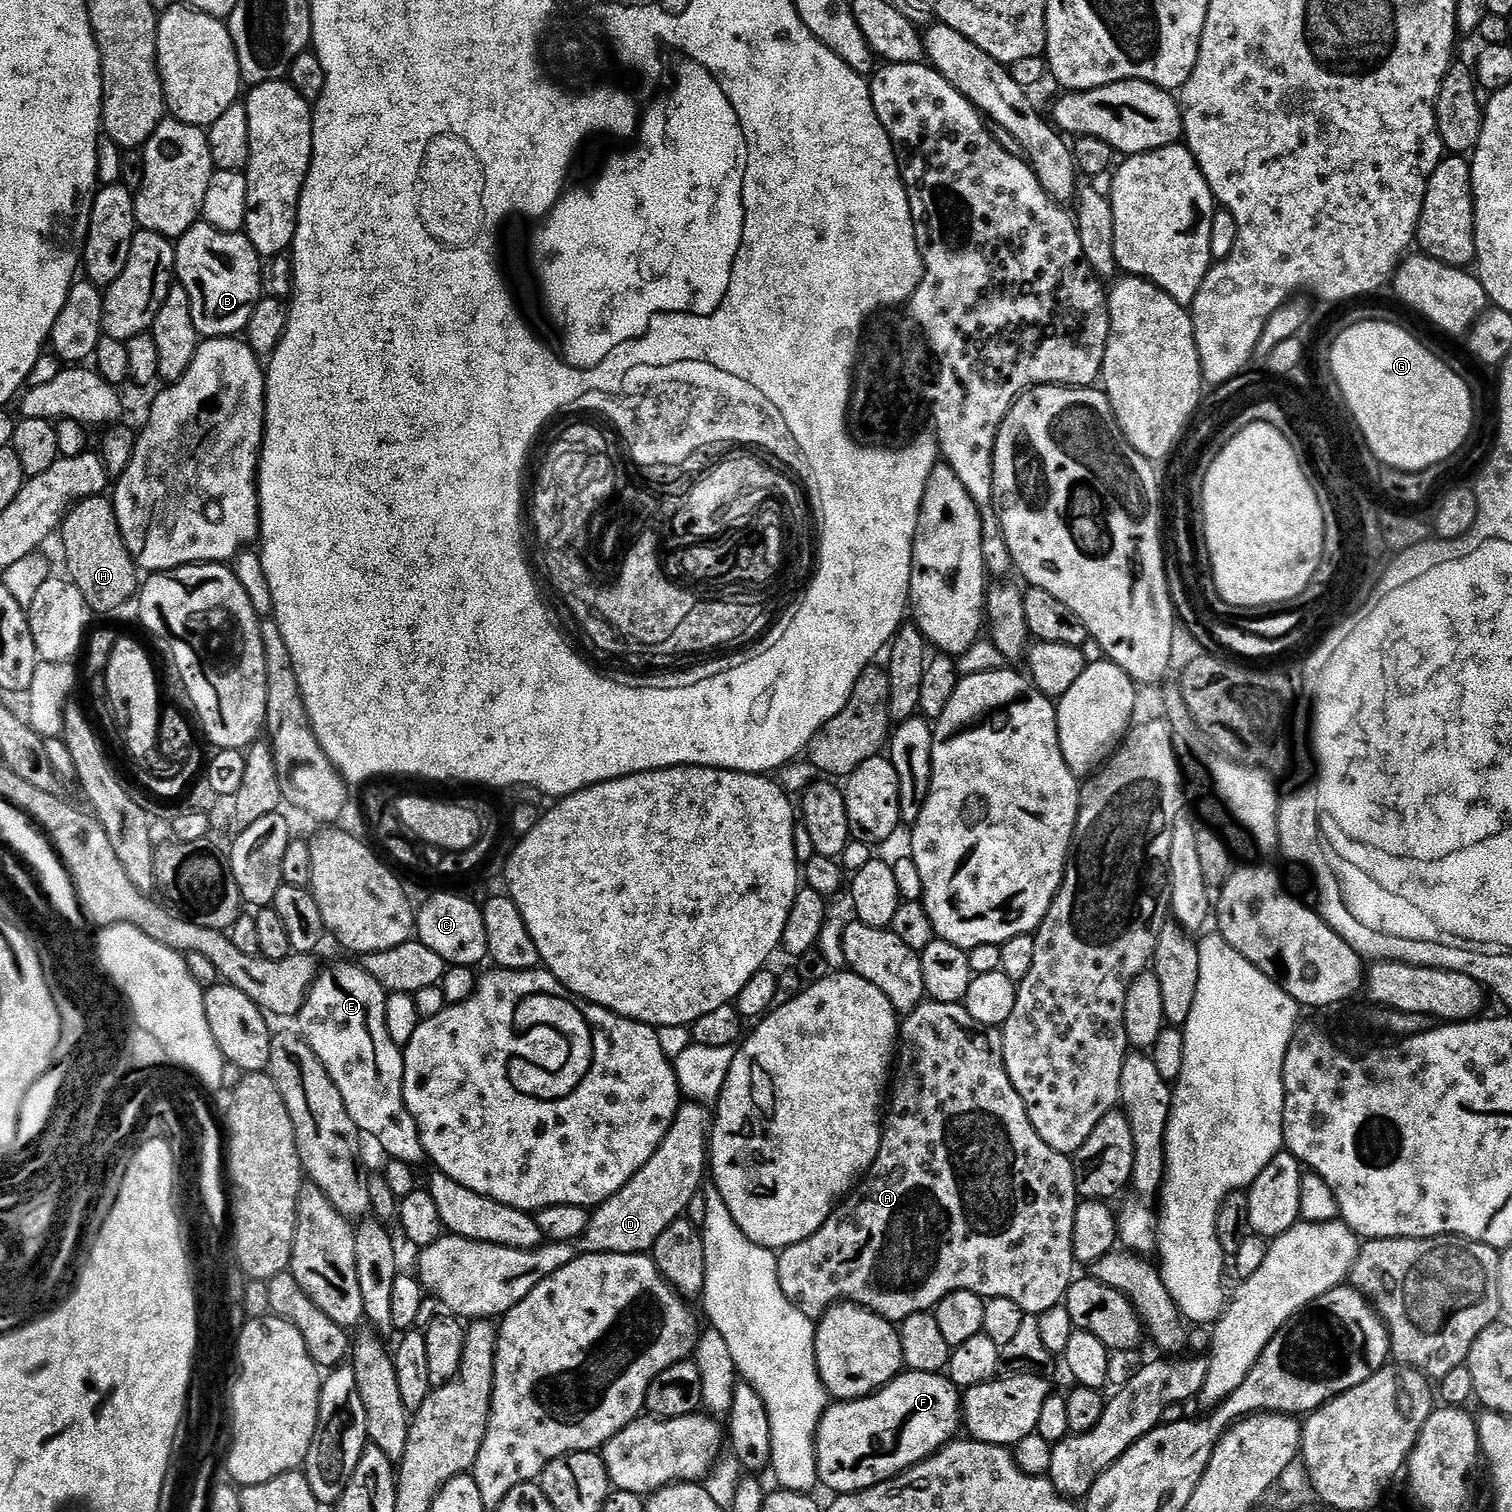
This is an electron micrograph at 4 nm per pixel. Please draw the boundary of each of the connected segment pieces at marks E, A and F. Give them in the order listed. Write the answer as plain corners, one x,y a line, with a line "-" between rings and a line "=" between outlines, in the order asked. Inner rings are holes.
342,964
338,968
324,971
317,977
308,992
308,1001
302,1006
298,1017
299,1031
322,1062
322,1066
336,1083
342,1094
344,1108
360,1131
373,1133
382,1142
389,1157
404,1160
413,1166
425,1163
424,1147
420,1141
420,1131
416,1119
408,1113
404,1104
404,1053
401,1045
390,1038
386,1022
386,1002
389,993
363,966
=
920,1003
914,1011
903,1017
898,1040
900,1045
898,1063
894,1068
894,1087
890,1092
886,1119
882,1124
878,1158
872,1163
866,1179
859,1185
860,1192
859,1188
853,1191
831,1212
828,1221
814,1235
779,1253
776,1265
778,1282
782,1290
792,1303
813,1318
823,1316
832,1305
841,1303
845,1298
854,1298
855,1303
861,1308
867,1308
868,1311
881,1316
883,1320
903,1322
911,1315
935,1309
940,1300
951,1292
963,1291
973,1292
981,1298
1010,1299
1016,1302
1025,1314
1035,1318
1040,1317
1046,1310
1061,1307
1074,1279
1072,1268
1077,1267
1074,1251
1074,1214
1078,1203
1076,1169
1073,1161
1065,1153
1048,1152
1050,1146
1044,1148
1046,1142
1040,1144
1042,1138
1036,1140
1037,1136
1032,1136
1034,1126
1028,1128
1030,1118
1026,1114
1026,1106
1018,1090
1014,1090
1004,1065
1003,1031
999,1027
975,1020
963,1003
949,1004
946,1008
925,1008
-
1020,1148
1028,1148
1028,1164
1032,1164
1032,1156
1040,1156
1044,1164
1052,1164
1052,1168
1044,1172
1044,1180
1040,1180
1040,1176
1028,1176
1028,1180
1020,1180
1020,1168
1024,1168
1024,1160
1020,1160
=
904,1370
879,1392
860,1400
841,1400
825,1411
816,1427
816,1469
823,1487
825,1484
832,1494
861,1492
935,1456
957,1435
959,1424
961,1427
962,1396
947,1375

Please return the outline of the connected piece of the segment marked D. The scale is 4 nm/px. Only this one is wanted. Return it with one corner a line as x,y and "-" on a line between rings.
695,1102
681,1103
676,1112
676,1121
665,1136
660,1149
632,1175
623,1192
616,1192
599,1210
591,1213
591,1221
579,1241
578,1248
585,1252
617,1252
639,1256
653,1251
659,1236
675,1220
681,1219
688,1211
688,1204
701,1191
700,1183
706,1180
706,1165
710,1160
710,1112
705,1105

